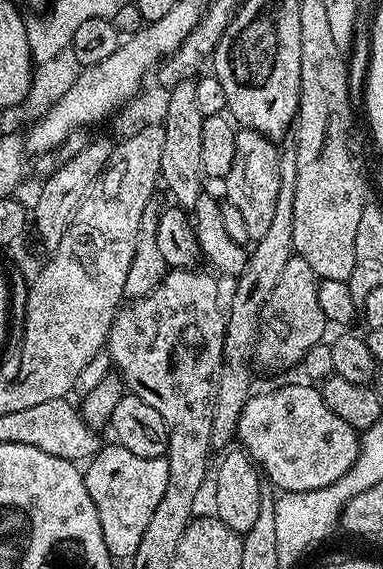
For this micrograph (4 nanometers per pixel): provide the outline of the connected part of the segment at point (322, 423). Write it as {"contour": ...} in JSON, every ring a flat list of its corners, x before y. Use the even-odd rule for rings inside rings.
{"contour":[[304,383,305,385,285,385,282,389,273,389,270,393,254,392,250,396,249,401,243,407,243,411,237,420,237,436,240,448,248,453,254,465,273,485,278,485,281,493,302,493,303,491,311,491,319,487,327,487,331,483,335,483,348,469,357,461,359,452,359,433,358,430,352,429,347,423,343,423,343,419,339,419,339,415,335,415,335,411,331,411,331,407,327,407,327,403,323,403,323,395,320,388,313,383]]}

